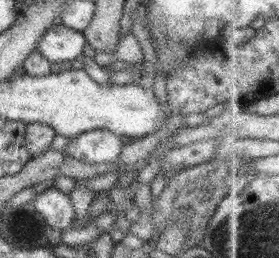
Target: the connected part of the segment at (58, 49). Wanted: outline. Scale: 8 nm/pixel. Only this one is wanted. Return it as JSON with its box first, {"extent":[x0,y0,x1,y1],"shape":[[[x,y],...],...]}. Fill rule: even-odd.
{"extent":[35,25,86,65],"shape":[[[52,25],[45,28],[39,36],[35,50],[54,65],[75,60],[86,43],[81,32],[66,28],[64,25]]]}

